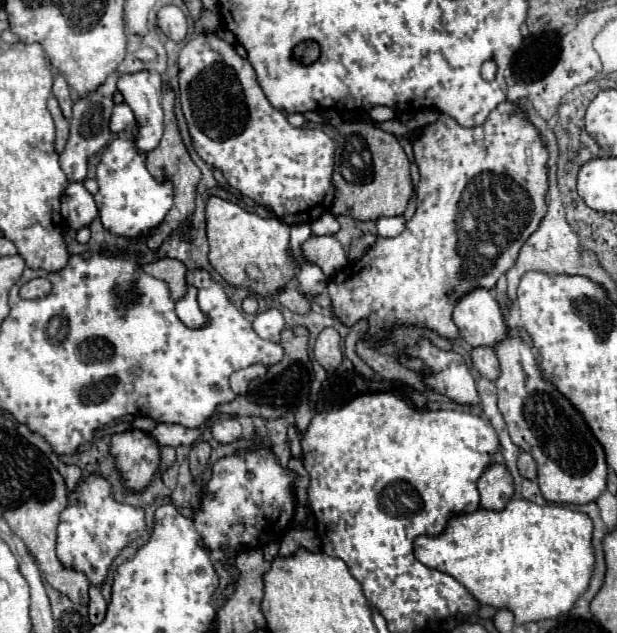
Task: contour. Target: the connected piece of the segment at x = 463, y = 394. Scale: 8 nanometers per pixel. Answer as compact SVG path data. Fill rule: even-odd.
M421 340L417 346L407 348L405 354L417 356L427 364L431 370L431 374L425 376L429 388L449 396L457 404L479 404L475 380L461 354L443 352L429 344L429 340Z

